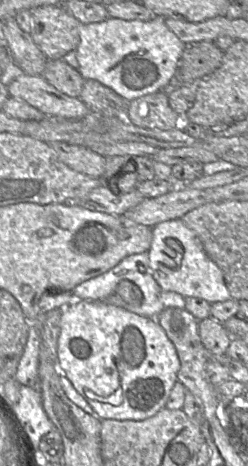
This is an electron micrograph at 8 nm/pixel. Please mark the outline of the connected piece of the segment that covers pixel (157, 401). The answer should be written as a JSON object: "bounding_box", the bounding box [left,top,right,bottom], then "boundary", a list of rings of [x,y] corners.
{"bounding_box":[57,299,180,420],"boundary":[[[76,299],[61,315],[57,360],[63,374],[100,419],[144,420],[164,408],[177,381],[180,360],[176,348],[155,318],[140,316],[102,300]]]}

